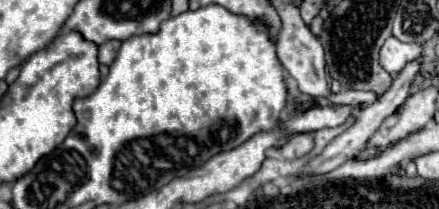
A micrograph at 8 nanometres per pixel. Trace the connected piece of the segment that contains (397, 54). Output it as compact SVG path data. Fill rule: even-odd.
M389 37L385 41L385 45L381 47L381 67L391 73L391 75L397 75L409 61L417 59L421 55L421 45L413 45L413 43L403 43L395 37Z

